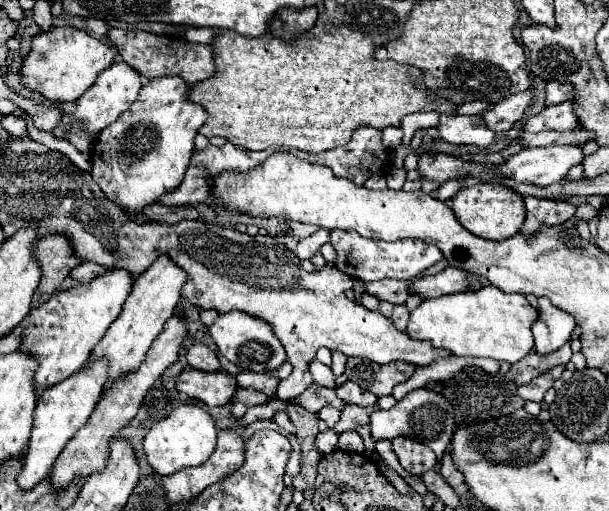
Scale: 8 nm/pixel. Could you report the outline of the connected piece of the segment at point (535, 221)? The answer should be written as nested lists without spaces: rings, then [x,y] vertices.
[[[527,196],[523,200],[525,200],[525,208],[527,208],[527,218],[525,218],[521,230],[527,236],[537,232],[541,224],[557,226],[557,224],[567,222],[577,210],[577,206],[573,206],[569,202],[561,202],[561,200],[545,200],[545,198],[535,198],[535,196]]]

